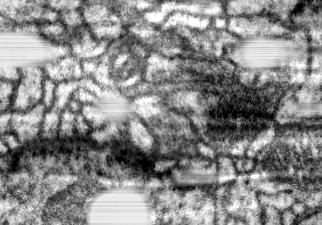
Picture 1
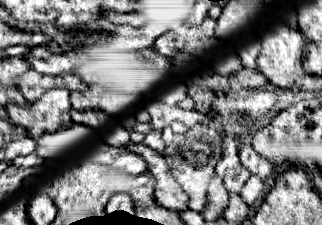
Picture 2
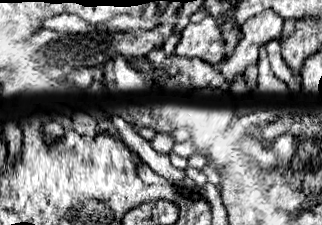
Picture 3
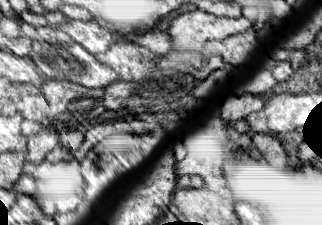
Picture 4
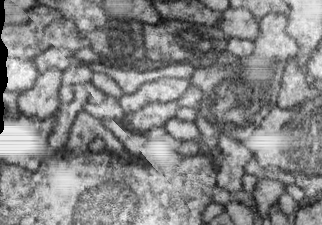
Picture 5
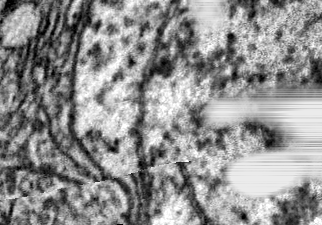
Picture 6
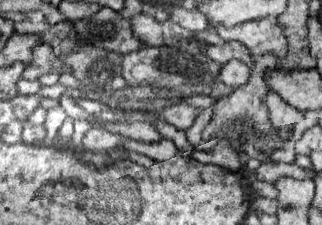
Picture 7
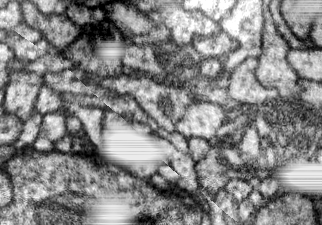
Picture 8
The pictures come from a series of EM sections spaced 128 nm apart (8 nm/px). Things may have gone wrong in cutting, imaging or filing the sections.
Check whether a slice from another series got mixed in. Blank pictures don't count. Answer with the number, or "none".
6

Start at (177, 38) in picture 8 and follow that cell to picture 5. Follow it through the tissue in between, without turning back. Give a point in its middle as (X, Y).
(187, 10)

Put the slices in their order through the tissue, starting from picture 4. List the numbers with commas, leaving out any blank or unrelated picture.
4, 7, 5, 1, 8, 3, 2

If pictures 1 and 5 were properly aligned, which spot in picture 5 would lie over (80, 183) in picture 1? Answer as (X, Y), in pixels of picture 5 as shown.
(109, 188)

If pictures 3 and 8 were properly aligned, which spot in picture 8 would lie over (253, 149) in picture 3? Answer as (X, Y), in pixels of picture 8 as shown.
(229, 149)

